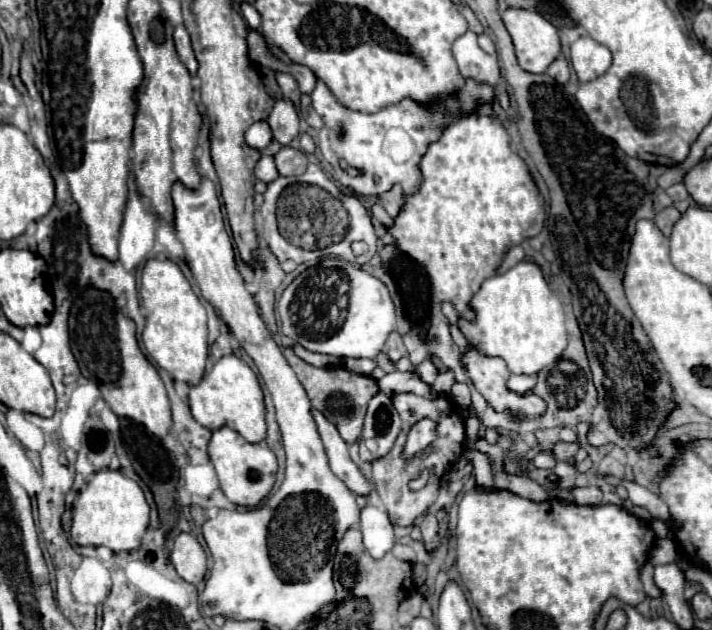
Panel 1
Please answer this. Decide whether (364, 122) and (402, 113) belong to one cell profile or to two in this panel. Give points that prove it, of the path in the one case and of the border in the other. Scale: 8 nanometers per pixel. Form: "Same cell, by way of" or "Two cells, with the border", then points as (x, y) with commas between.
Same cell, by way of (383, 116)

